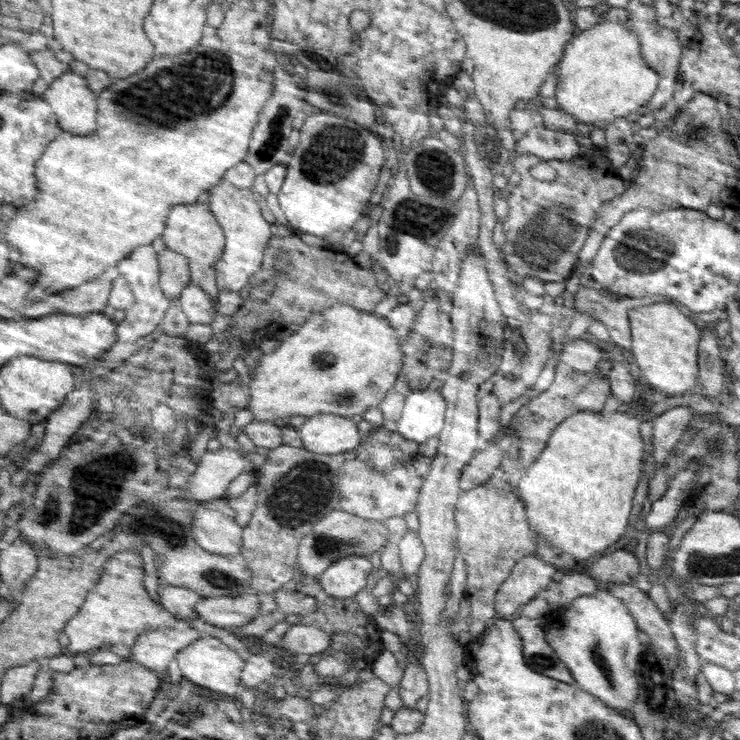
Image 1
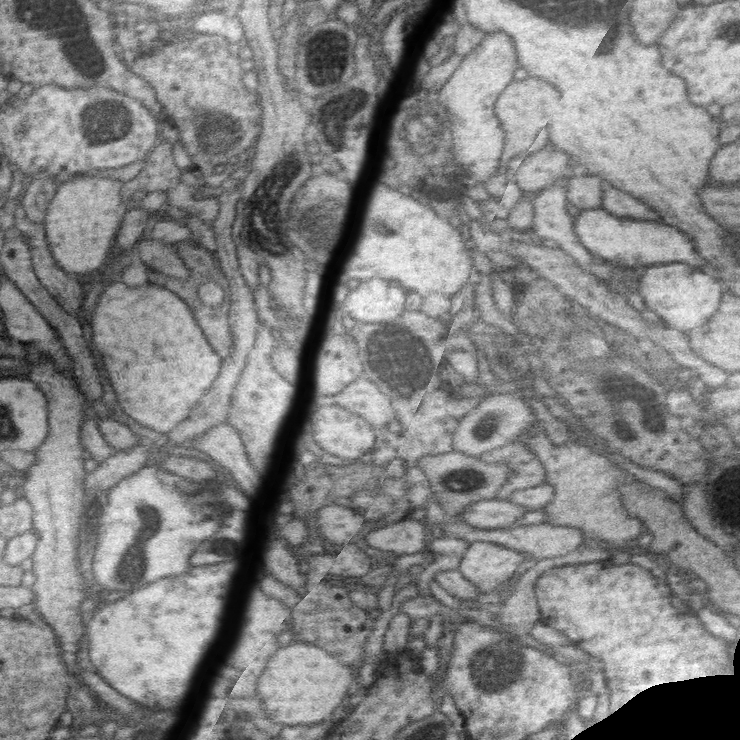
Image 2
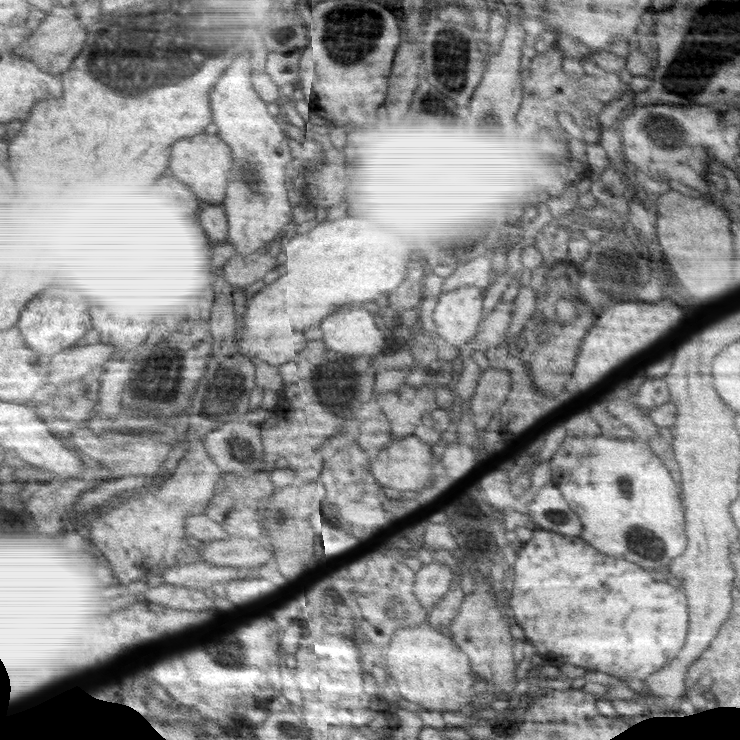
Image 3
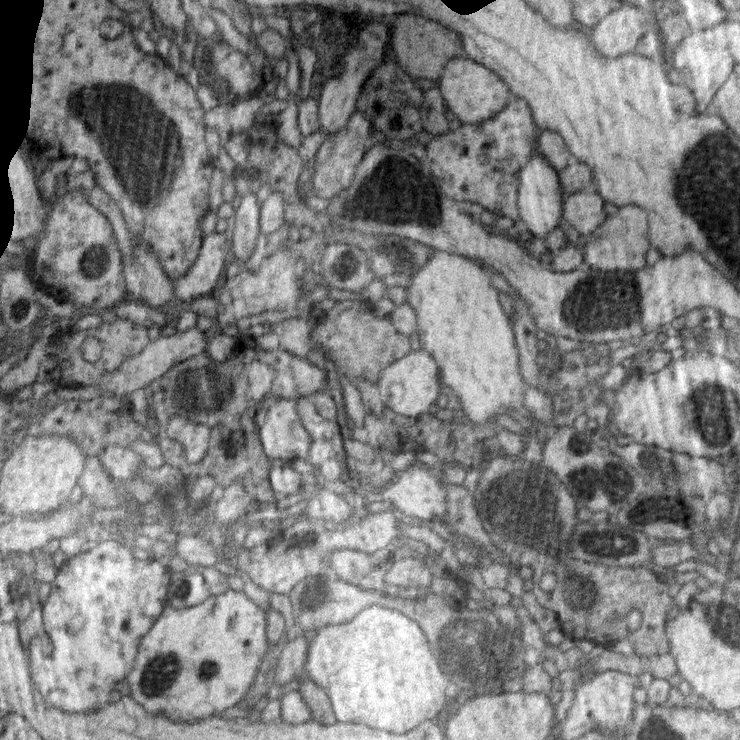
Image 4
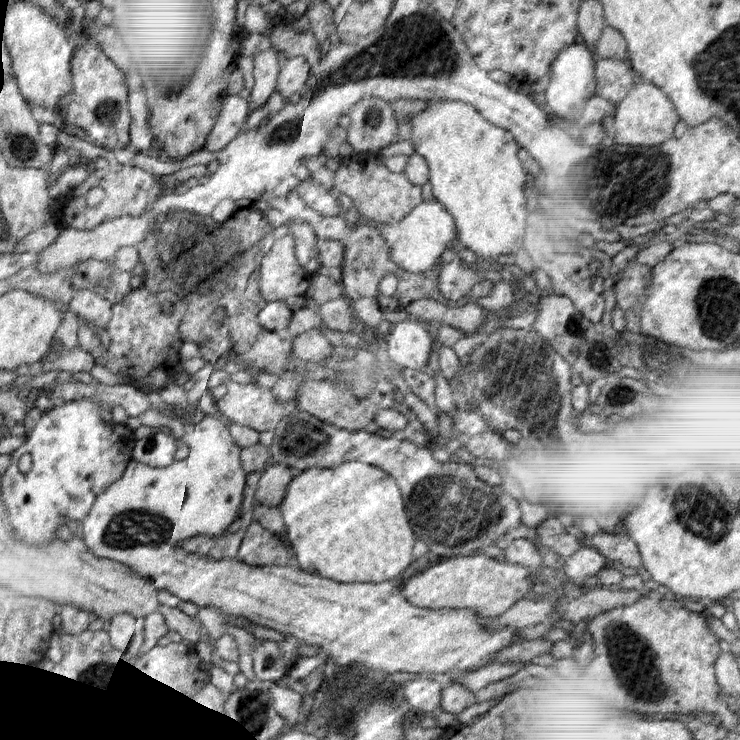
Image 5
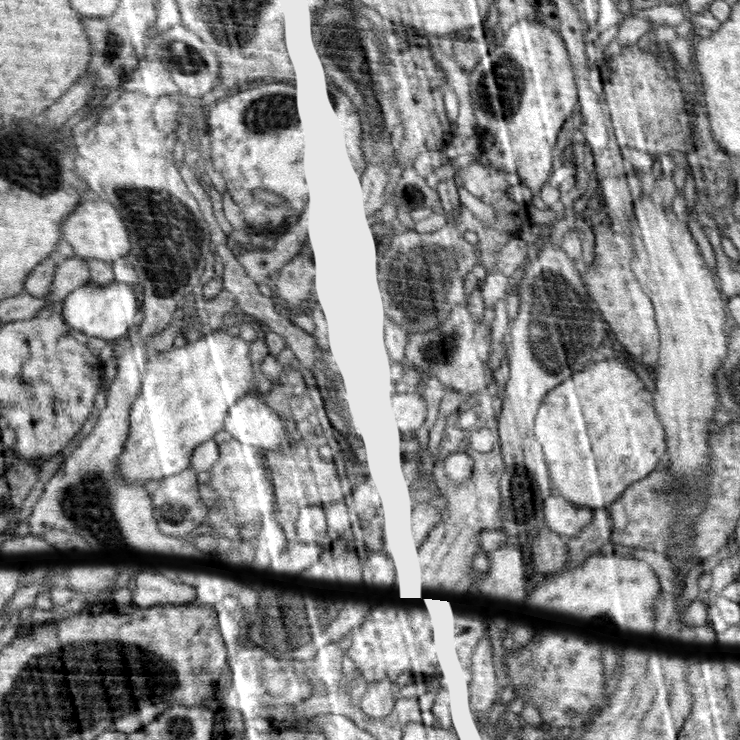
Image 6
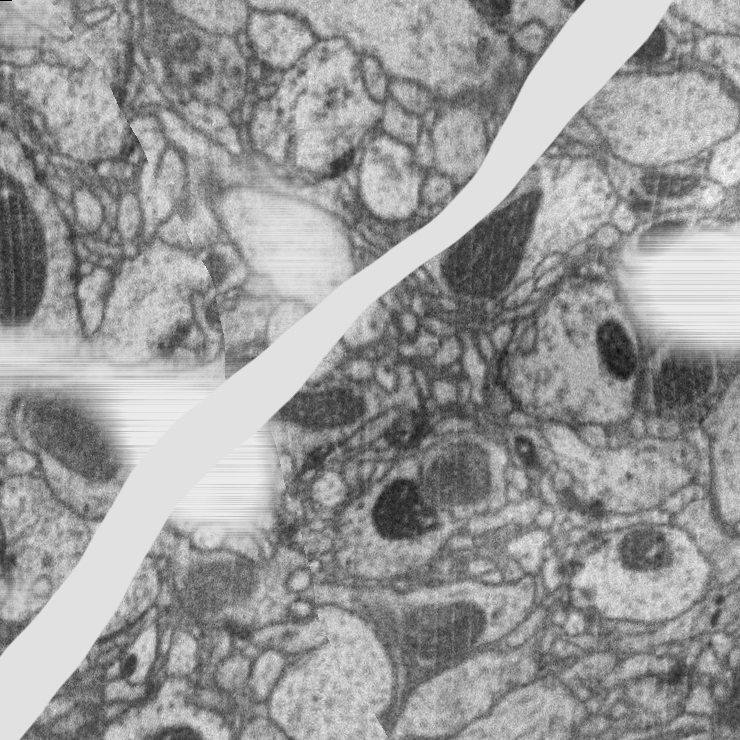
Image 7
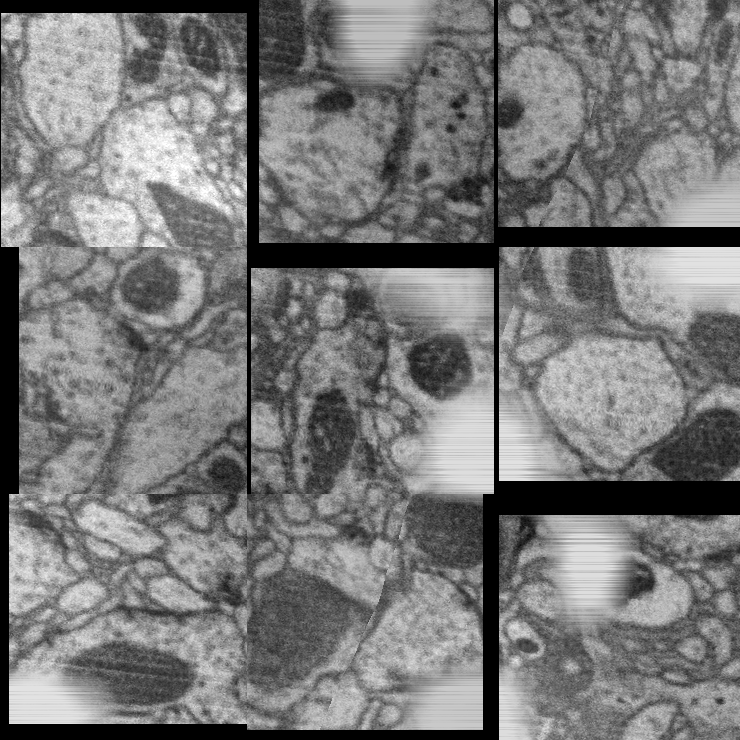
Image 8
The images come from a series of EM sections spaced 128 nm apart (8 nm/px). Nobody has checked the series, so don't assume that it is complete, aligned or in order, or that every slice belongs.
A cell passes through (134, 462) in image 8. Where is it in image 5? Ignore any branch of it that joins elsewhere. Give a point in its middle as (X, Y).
(476, 177)

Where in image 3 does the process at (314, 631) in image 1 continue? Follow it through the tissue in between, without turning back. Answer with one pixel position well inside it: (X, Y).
(331, 542)

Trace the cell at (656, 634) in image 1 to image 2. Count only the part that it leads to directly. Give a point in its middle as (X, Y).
(125, 462)

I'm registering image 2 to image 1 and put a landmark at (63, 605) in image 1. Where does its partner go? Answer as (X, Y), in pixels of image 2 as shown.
(638, 512)

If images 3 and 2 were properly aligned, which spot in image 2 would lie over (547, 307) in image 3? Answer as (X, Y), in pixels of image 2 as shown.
(234, 298)

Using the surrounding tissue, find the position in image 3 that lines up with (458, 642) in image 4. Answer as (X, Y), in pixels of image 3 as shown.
(607, 283)

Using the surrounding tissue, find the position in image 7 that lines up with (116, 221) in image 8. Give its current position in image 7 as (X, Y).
(466, 141)

